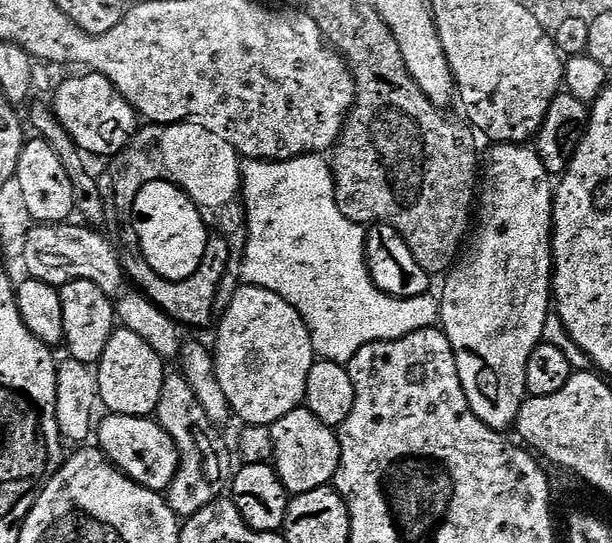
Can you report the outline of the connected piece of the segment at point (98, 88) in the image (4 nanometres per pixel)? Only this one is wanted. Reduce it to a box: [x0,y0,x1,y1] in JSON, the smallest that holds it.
[50,72,138,156]

